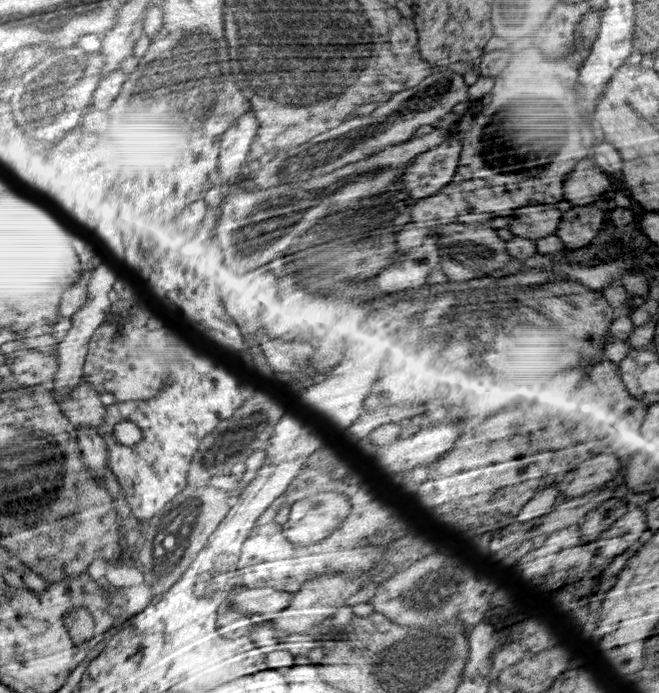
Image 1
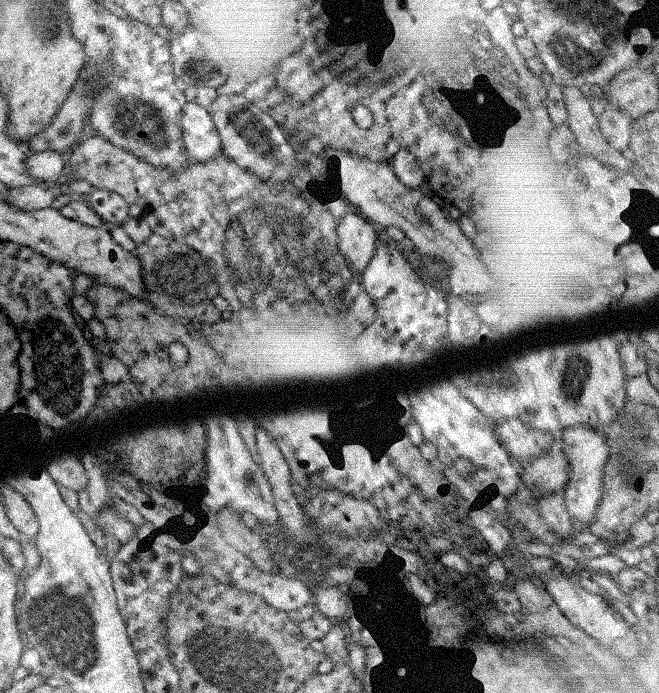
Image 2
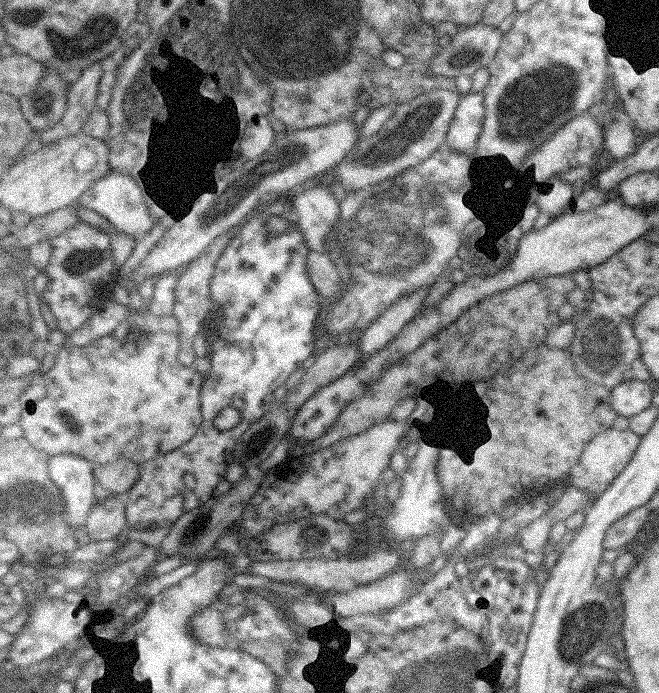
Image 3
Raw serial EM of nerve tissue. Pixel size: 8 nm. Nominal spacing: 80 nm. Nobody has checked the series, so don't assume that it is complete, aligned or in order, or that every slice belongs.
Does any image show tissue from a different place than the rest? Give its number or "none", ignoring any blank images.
none

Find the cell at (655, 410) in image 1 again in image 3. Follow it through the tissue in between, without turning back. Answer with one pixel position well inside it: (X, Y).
(632, 397)

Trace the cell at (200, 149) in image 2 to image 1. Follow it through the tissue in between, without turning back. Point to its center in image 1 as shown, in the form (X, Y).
(429, 173)

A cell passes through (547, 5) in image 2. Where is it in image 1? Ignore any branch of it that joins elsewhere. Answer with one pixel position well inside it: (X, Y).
(56, 2)

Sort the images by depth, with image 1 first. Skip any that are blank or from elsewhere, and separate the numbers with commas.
1, 3, 2

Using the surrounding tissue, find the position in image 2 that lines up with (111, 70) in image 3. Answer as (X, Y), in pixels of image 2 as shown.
(549, 83)

